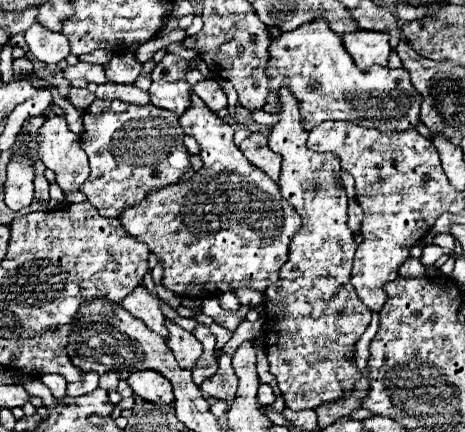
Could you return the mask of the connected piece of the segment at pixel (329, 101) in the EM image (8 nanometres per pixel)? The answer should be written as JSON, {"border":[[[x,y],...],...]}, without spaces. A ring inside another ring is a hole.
{"border":[[[316,18],[304,26],[298,26],[292,32],[282,32],[276,40],[270,42],[268,46],[268,98],[264,104],[264,112],[278,114],[280,112],[280,88],[286,86],[290,88],[292,96],[300,102],[300,114],[302,114],[302,124],[304,130],[312,130],[316,124],[326,122],[326,120],[342,120],[342,122],[354,122],[364,128],[376,128],[380,132],[394,132],[394,130],[408,130],[414,128],[420,122],[420,102],[422,96],[416,92],[416,88],[410,82],[408,70],[404,68],[382,68],[382,66],[372,66],[366,70],[360,70],[350,54],[346,54],[342,46],[342,38],[334,34],[328,28],[328,22],[324,18]]]}

